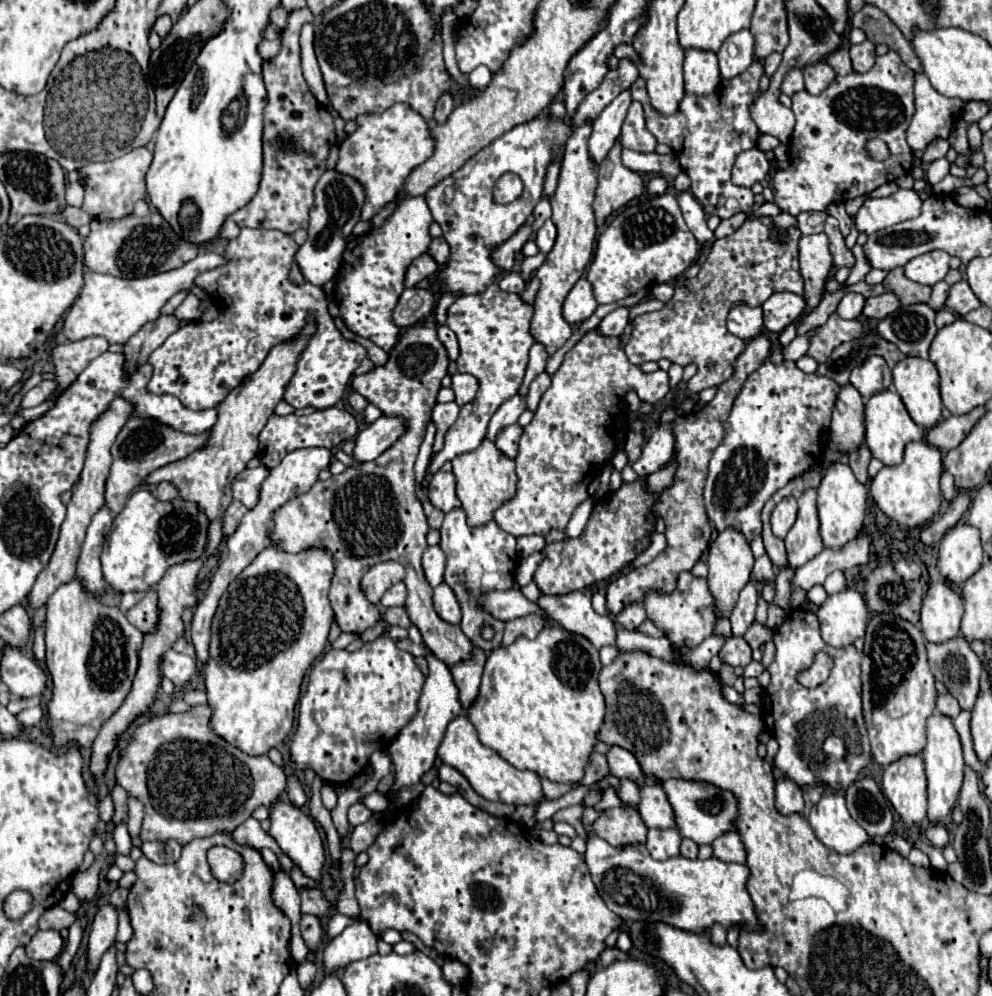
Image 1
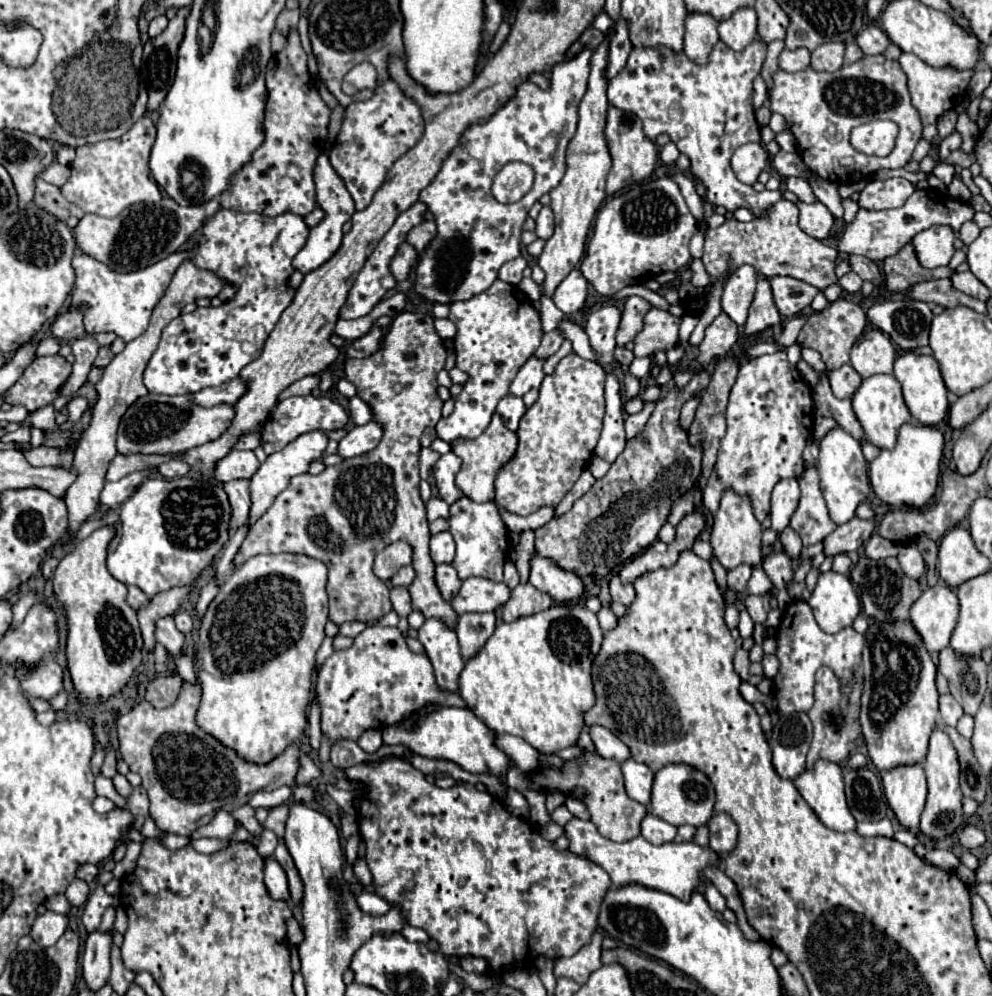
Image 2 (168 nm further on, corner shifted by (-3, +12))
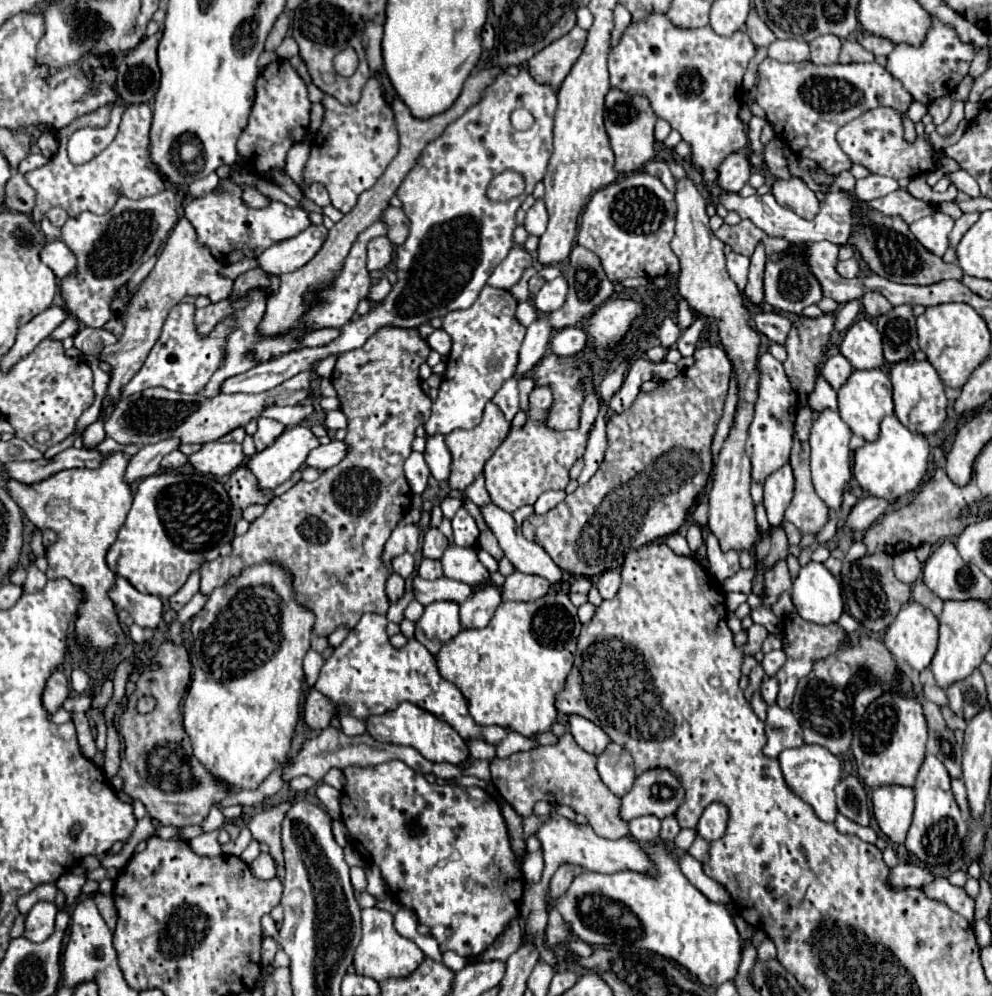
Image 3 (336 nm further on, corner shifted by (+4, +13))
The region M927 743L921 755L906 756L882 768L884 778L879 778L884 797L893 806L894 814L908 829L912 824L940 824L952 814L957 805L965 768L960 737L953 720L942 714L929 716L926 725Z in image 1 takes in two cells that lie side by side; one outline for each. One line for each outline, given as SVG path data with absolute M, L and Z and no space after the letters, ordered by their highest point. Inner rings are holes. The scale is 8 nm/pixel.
M932 714L928 718L925 732L927 743L924 750L922 750L921 758L924 762L927 778L926 824L940 824L952 814L952 809L957 805L965 763L960 737L958 737L958 732L956 732L951 718L942 714Z
M921 755L906 756L900 758L896 762L882 768L884 778L879 778L880 787L884 793L884 797L888 799L893 806L894 814L903 821L908 829L911 829L912 824L920 824L926 822L927 819L927 778L925 775L924 762L922 762Z

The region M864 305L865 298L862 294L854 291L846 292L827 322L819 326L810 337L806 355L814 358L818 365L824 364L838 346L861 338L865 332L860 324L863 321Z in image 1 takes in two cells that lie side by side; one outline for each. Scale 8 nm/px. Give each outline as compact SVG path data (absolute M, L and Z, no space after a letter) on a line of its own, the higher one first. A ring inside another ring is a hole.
M848 291L837 304L835 310L841 318L845 320L859 319L863 316L863 308L865 305L865 298L860 293Z
M834 311L827 322L816 329L810 337L810 345L806 355L814 358L819 364L824 364L830 358L832 351L845 342L857 340L863 336L862 318L845 320Z

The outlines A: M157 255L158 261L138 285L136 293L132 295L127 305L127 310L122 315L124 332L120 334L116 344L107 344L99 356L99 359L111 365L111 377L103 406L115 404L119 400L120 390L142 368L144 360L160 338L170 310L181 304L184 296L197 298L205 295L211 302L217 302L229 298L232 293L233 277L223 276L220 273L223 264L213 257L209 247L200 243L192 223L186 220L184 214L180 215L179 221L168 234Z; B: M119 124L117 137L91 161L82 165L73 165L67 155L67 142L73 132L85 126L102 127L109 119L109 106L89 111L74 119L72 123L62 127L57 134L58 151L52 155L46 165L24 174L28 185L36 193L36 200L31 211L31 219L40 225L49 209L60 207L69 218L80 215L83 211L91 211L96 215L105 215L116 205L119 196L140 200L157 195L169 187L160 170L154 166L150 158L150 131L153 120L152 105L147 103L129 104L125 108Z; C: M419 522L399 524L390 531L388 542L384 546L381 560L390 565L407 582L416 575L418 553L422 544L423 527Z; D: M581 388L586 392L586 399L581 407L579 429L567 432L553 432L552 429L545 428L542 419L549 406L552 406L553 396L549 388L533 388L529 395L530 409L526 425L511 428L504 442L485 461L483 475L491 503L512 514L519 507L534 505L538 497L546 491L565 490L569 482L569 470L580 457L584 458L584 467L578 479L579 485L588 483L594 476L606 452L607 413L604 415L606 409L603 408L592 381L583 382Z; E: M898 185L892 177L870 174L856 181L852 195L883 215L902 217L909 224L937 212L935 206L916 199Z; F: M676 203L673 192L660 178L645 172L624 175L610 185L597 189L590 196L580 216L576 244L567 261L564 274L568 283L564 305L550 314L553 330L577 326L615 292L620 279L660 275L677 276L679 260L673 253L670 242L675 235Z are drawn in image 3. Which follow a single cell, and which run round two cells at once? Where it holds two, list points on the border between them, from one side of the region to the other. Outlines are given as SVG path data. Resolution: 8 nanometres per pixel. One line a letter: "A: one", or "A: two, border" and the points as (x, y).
A: one
B: one
C: two, border (417, 555), (406, 550), (398, 554), (390, 564)
D: two, border (603, 408), (595, 416), (583, 456)
E: two, border (898, 188), (882, 196), (866, 203)
F: two, border (576, 243), (589, 248), (599, 258), (603, 271), (614, 284)

